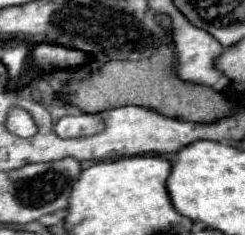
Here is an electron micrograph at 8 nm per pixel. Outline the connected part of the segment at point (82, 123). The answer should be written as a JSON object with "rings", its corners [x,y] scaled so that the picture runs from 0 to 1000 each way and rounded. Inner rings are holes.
{"rings":[[[339,481],[339,489],[273,489],[273,498],[249,498],[216,557],[224,574],[257,583],[257,591],[282,591],[282,583],[363,583],[380,566],[404,566],[412,549],[429,549],[429,523],[404,489],[363,489],[363,481]]]}

